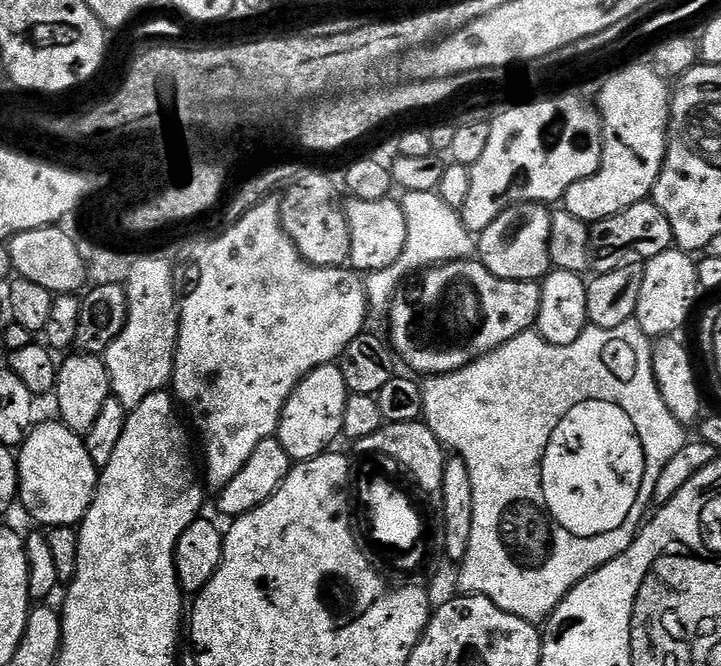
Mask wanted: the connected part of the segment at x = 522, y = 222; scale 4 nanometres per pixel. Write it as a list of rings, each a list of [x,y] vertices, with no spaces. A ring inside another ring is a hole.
[[[515,204],[478,236],[478,259],[498,278],[539,281],[552,268],[550,222],[552,212],[542,204]]]

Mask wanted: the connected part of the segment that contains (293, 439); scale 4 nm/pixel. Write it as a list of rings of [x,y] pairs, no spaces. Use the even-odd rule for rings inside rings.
[[[339,363],[323,364],[314,369],[290,394],[286,406],[280,415],[280,425],[276,427],[276,439],[282,442],[286,454],[290,454],[293,462],[309,460],[315,456],[321,456],[323,452],[329,451],[332,444],[342,433],[342,414],[346,414],[346,402],[349,398],[349,390],[346,386],[346,378],[342,378],[342,370]]]

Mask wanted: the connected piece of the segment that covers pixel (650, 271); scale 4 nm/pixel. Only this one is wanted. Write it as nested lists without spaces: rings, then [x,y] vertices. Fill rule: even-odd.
[[[673,246],[662,254],[650,258],[644,264],[642,278],[642,294],[638,294],[638,306],[634,323],[650,338],[668,338],[683,326],[696,304],[696,299],[702,296],[698,282],[697,261],[687,252],[681,252]]]

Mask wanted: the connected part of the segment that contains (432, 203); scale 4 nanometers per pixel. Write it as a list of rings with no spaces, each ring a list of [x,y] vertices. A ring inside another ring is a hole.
[[[404,192],[402,196],[406,214],[406,250],[394,266],[381,272],[373,272],[367,277],[366,291],[368,303],[373,309],[387,309],[401,291],[404,279],[411,272],[423,273],[437,264],[449,264],[455,260],[467,260],[474,252],[473,233],[466,230],[457,209],[446,206],[446,202],[436,192]]]

